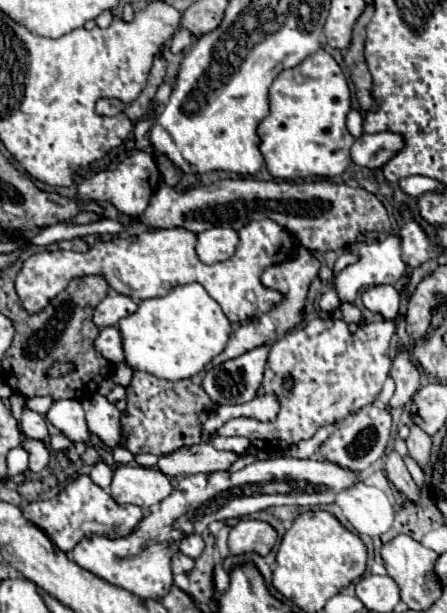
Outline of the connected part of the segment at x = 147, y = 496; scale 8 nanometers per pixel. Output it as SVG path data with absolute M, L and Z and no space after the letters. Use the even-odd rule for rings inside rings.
M121 465L115 469L111 483L111 497L117 503L131 503L143 509L159 505L171 491L169 477L149 467Z

